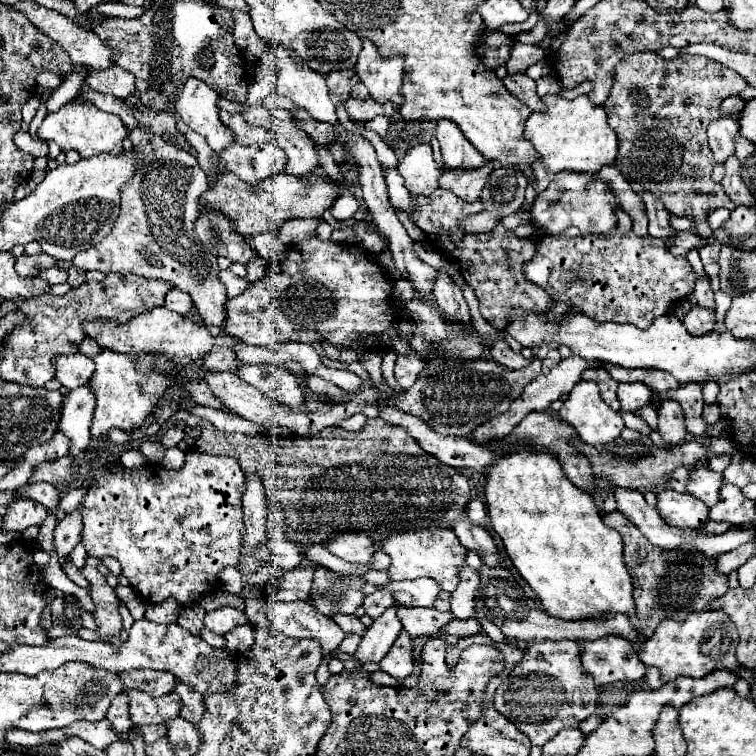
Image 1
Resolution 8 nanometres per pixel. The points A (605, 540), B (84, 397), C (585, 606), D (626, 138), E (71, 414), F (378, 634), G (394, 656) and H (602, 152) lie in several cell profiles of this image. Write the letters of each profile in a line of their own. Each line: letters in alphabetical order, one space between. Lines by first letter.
A C
B E
D
F
G
H

